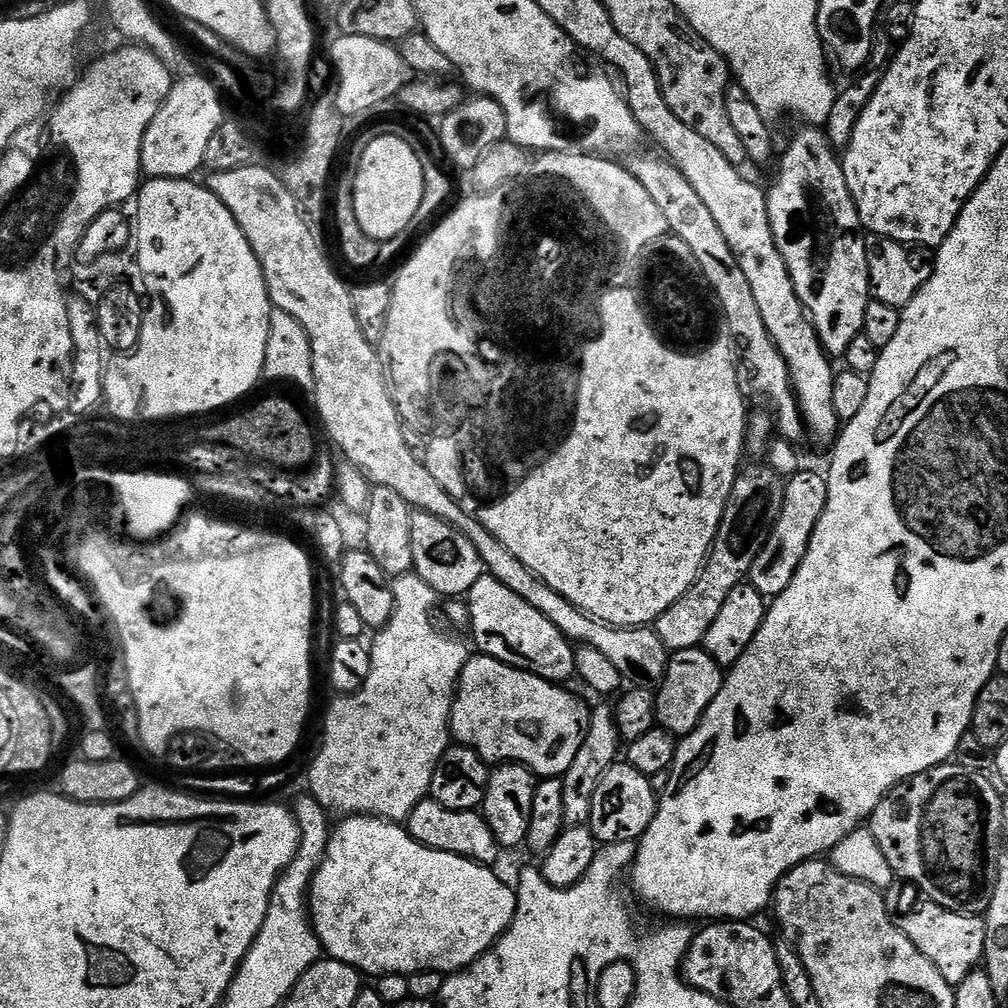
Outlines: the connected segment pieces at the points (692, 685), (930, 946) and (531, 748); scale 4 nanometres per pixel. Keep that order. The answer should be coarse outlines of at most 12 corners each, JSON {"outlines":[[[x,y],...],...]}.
{"outlines":[[[703,647],[669,655],[656,723],[695,730],[724,684]],[[916,904],[898,927],[953,986],[981,967],[983,915]],[[483,654],[451,735],[489,762],[563,777],[592,717],[566,689]]]}

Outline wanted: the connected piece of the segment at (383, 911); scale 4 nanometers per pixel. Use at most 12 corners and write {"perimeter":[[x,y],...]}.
{"perimeter":[[345,815],[308,890],[331,959],[463,972],[516,916],[491,867]]}

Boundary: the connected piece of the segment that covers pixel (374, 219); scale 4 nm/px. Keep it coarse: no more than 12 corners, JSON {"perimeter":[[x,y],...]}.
{"perimeter":[[403,136],[355,165],[354,214],[387,242],[414,225],[424,175]]}

